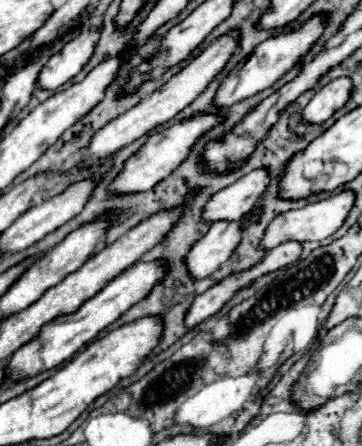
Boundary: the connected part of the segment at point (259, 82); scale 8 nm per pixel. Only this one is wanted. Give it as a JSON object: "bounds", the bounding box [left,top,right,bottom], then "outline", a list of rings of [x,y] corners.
{"bounds":[212,16,326,108],"outline":[[[312,16],[298,30],[278,34],[278,36],[268,38],[262,44],[258,44],[254,48],[254,52],[246,58],[246,62],[242,62],[242,66],[240,64],[234,66],[234,70],[222,80],[222,84],[218,86],[218,90],[214,94],[214,100],[212,100],[214,108],[230,108],[232,104],[236,104],[240,100],[250,98],[250,96],[254,96],[254,94],[270,88],[278,78],[282,78],[310,50],[310,46],[322,34],[324,26],[326,26],[326,16]]]}

